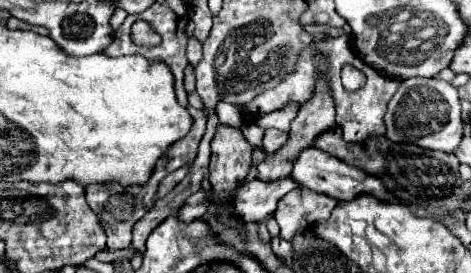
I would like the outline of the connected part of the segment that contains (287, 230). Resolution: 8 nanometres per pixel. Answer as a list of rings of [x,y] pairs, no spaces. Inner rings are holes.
[[[294,189],[278,201],[274,219],[280,225],[280,237],[292,241],[298,229],[306,229],[316,221],[330,217],[336,199],[310,189]]]

